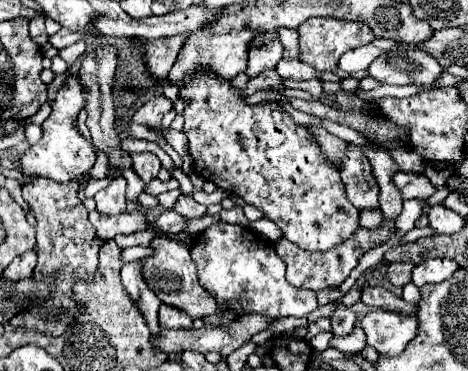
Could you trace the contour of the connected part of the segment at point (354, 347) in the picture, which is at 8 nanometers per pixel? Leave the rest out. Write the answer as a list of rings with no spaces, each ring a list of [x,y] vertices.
[[[354,328],[354,332],[348,334],[348,336],[342,336],[342,338],[340,336],[332,336],[330,346],[340,350],[340,352],[344,352],[344,354],[346,352],[358,352],[358,350],[362,350],[366,346],[366,336],[364,336],[362,328]]]

